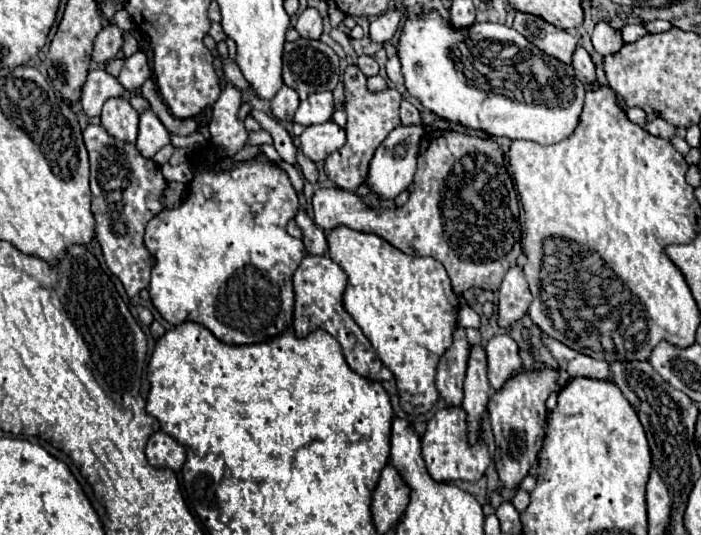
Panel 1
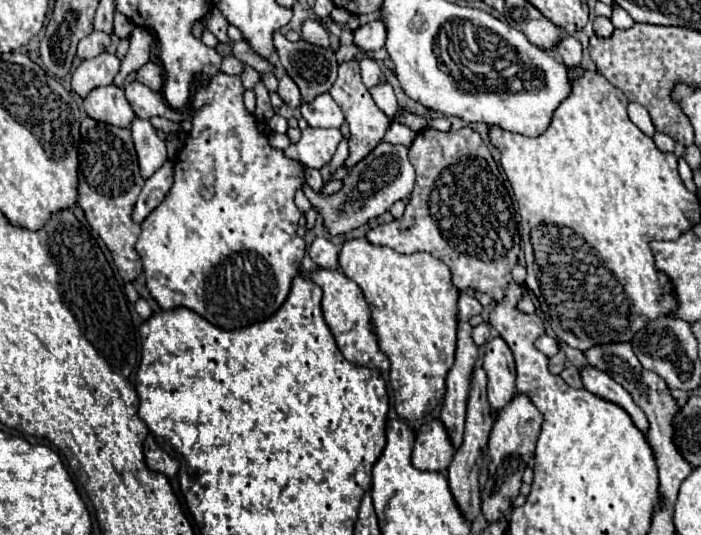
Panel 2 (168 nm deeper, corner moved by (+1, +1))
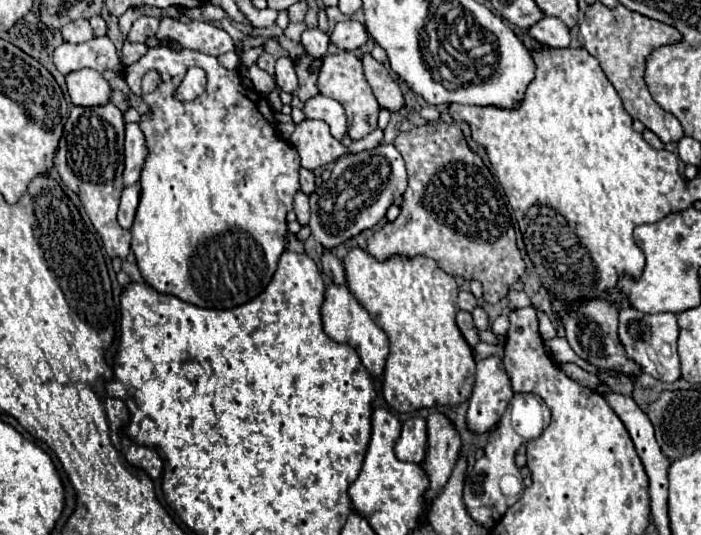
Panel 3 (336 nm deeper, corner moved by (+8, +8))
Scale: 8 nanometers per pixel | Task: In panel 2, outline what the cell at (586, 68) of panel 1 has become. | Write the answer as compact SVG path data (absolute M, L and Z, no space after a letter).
M566 35L566 37L558 43L558 53L562 55L564 65L566 65L568 69L580 67L580 63L582 63L582 45L580 45L578 39Z

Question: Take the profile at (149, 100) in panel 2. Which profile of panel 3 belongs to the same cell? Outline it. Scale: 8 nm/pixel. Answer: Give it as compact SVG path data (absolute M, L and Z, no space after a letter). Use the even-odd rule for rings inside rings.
M163 44L155 46L155 48L149 48L145 56L141 56L137 62L129 64L123 70L123 78L125 78L127 86L131 88L131 92L135 96L141 96L145 100L145 104L149 106L149 112L145 116L141 116L141 120L139 120L139 128L145 136L147 158L145 158L141 178L139 178L141 196L139 196L139 206L137 206L137 214L135 214L133 228L131 228L131 236L133 236L131 250L137 256L137 266L139 266L145 282L151 284L161 294L177 296L177 298L181 298L185 302L191 302L195 306L201 306L201 308L223 308L225 310L225 308L235 308L239 304L245 304L249 300L253 300L269 284L269 280L271 280L271 276L277 268L279 256L285 250L285 244L287 244L287 220L285 220L285 216L293 209L293 196L299 192L299 168L301 168L297 150L291 148L289 142L281 140L281 136L277 134L277 130L273 126L275 118L273 118L273 110L271 110L267 98L263 94L255 92L253 88L243 86L239 72L223 68L217 62L215 56L209 56L209 54L203 54L203 52L197 52L197 50L187 50L187 48L177 50L177 48L163 46ZM191 66L199 66L199 68L207 70L207 86L205 86L205 92L199 98L195 98L193 102L179 102L179 100L173 98L173 92L177 90L177 86L181 84L183 76L187 74L187 70ZM147 70L157 70L163 78L163 84L151 94L141 92L141 80L143 80Z

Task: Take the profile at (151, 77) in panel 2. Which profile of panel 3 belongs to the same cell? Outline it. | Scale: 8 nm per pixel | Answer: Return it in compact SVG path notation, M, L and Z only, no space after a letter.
M127 38L123 40L123 50L121 50L121 60L123 64L133 64L135 60L139 60L139 56L143 56L143 52L147 52L147 46L141 42L129 42Z

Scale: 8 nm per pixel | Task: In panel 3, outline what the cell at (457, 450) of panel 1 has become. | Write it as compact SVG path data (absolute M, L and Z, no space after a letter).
M413 416L401 428L401 434L395 442L395 454L399 460L419 464L419 462L423 462L425 448L427 448L425 420L421 416Z

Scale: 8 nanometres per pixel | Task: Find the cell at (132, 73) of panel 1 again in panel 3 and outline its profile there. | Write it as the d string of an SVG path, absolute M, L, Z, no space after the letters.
M141 16L139 20L133 22L133 28L131 28L127 40L131 40L131 42L145 42L149 36L155 36L157 26L159 26L159 18Z

